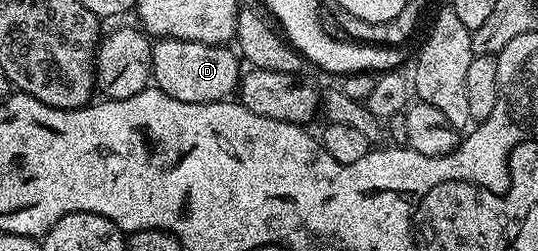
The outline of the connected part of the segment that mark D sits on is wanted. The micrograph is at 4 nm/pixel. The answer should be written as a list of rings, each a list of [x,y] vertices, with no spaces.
[[[158,38],[153,43],[153,78],[158,91],[188,103],[220,103],[238,90],[243,74],[243,63],[228,46],[192,43],[182,39]]]

